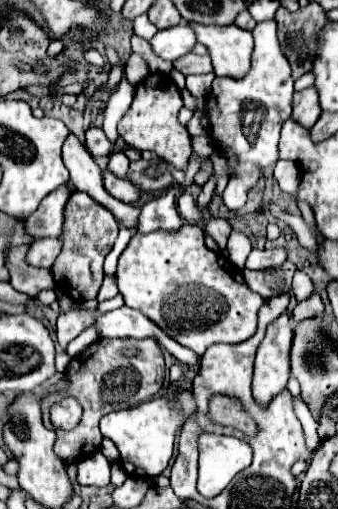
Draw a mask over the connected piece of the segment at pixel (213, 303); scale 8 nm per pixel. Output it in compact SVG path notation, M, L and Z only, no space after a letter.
M186 223L178 233L134 233L118 259L118 289L128 307L142 311L166 335L202 355L216 343L242 343L256 333L258 307L264 299L254 295L228 257L204 245L204 231Z

